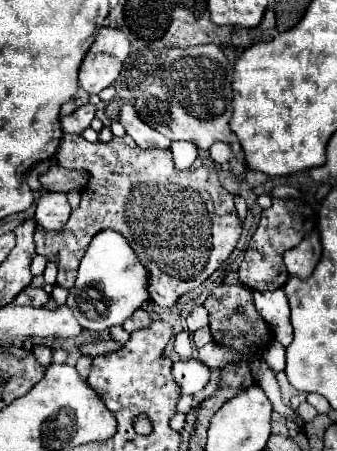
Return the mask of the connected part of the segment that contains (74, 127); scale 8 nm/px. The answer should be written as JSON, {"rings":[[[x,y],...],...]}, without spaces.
{"rings":[[[85,104],[81,108],[77,108],[71,116],[61,118],[61,126],[63,132],[67,134],[81,134],[85,128],[91,126],[91,120],[95,118],[95,106],[93,104]]]}

